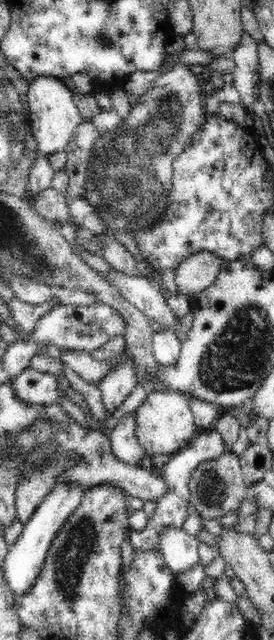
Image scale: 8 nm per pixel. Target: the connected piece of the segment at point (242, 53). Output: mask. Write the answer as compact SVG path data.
M244 30L239 46L232 51L232 57L235 63L232 85L240 93L247 112L255 113L253 89L256 78L254 71L258 68L258 40Z

